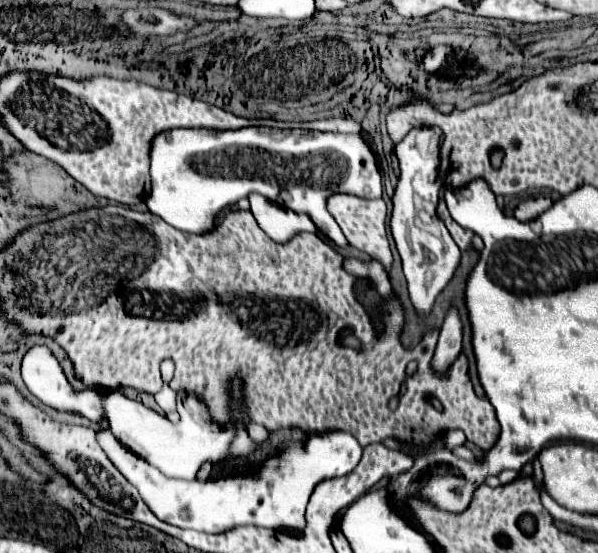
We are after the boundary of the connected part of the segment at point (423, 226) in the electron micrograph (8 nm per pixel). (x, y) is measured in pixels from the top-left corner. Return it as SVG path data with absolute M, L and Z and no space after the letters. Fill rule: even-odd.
M429 127L411 129L401 139L401 143L395 145L401 175L393 195L391 235L403 261L403 273L409 283L409 295L413 307L423 315L431 311L435 297L451 283L461 263L459 247L455 245L447 227L435 213L437 195L443 185L439 177L439 151L441 151L441 129L429 129Z

